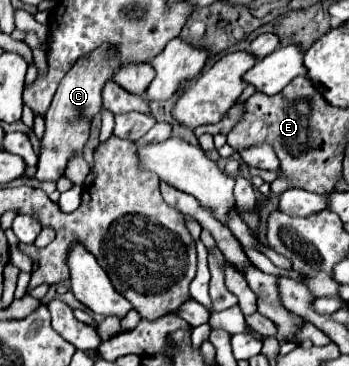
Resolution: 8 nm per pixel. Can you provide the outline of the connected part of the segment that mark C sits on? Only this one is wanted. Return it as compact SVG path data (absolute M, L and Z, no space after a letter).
M104 43L80 61L64 75L60 81L56 95L46 111L46 131L40 143L40 161L38 161L38 181L58 181L66 165L72 157L80 157L84 151L84 145L90 137L90 121L92 117L102 109L102 97L100 91L104 87L104 81L108 81L118 69L120 69L120 51L114 43Z

